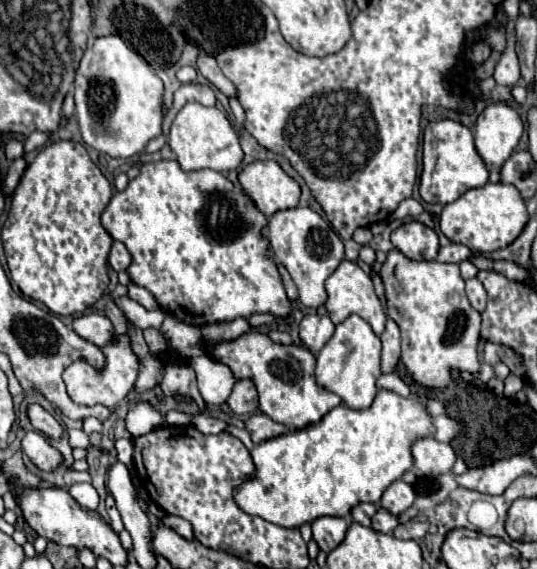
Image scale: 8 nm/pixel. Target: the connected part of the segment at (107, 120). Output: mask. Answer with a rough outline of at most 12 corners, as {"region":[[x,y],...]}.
{"region":[[118,35],[76,71],[86,145],[142,153],[162,131],[162,81]]}

